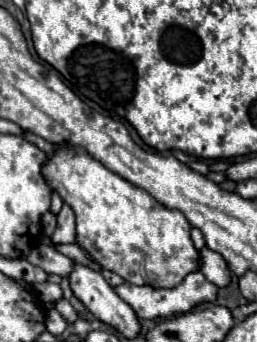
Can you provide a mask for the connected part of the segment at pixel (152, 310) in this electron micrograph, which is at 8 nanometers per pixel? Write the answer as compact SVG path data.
M199 271L191 273L191 277L185 277L183 285L177 285L175 289L151 289L147 285L137 287L123 283L115 287L115 291L127 305L133 307L137 317L155 319L179 315L203 301L213 301L217 287Z

